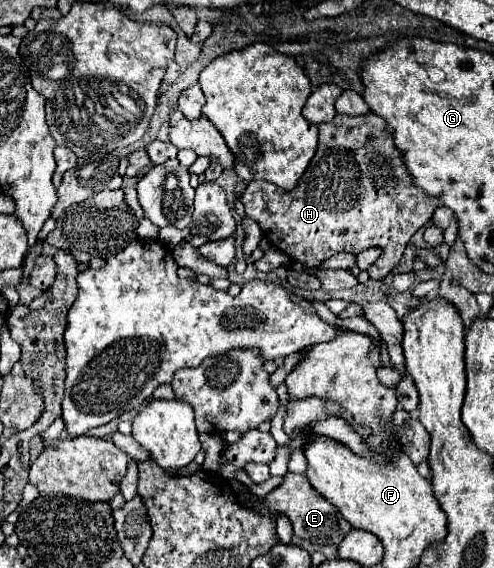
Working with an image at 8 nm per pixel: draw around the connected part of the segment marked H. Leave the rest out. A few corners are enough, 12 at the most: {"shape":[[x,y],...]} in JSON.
{"shape":[[336,114],[292,192],[248,184],[246,216],[310,268],[382,248],[384,280],[438,198],[386,120]]}

